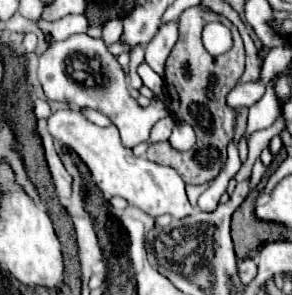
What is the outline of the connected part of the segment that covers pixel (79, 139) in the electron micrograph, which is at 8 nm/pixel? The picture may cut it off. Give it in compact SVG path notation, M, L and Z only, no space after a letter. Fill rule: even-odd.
M66 108L66 110L56 110L48 118L48 132L60 144L72 148L84 160L96 186L108 198L122 196L130 204L142 208L144 212L148 212L154 218L162 216L162 214L170 214L172 218L186 218L192 214L192 206L190 206L186 192L184 192L186 184L182 182L178 172L174 168L160 166L160 164L154 164L146 158L134 156L134 152L120 142L116 126L100 128L100 126L92 124L82 112Z

